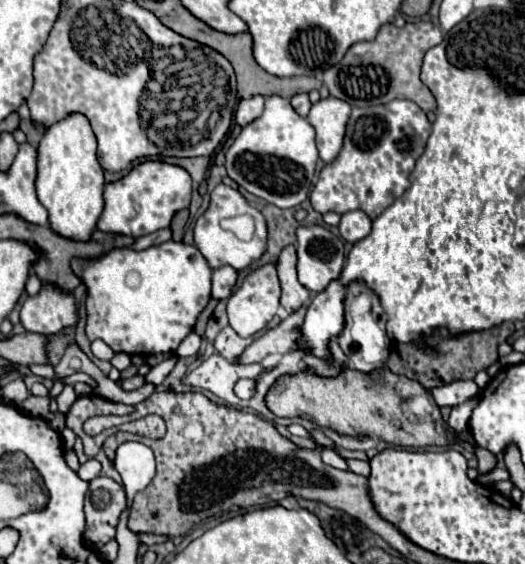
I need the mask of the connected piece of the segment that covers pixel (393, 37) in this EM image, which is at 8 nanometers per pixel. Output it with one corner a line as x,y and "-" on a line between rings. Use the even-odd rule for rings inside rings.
431,22
405,24
403,28
397,28
395,24
385,24
375,40
353,44
339,64
325,70
323,82
329,88
331,96
345,100
351,106
389,104
391,100
405,98
413,100
423,112
435,110
437,108
435,96
429,92
429,88
425,88
419,74
425,52
441,44
441,40
443,40
441,28
433,26

